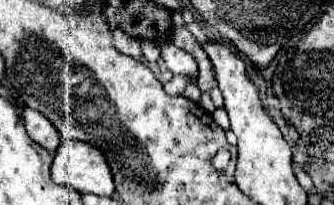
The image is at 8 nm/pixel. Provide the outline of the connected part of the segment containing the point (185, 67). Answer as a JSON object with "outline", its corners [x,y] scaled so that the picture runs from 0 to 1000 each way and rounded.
{"outline":[[[500,210],[500,220],[482,220],[482,268],[494,288],[494,317],[500,337],[518,356],[518,366],[554,366],[554,376],[572,376],[572,385],[590,385],[590,307],[584,288],[554,259],[548,239],[524,229],[518,210]]]}

